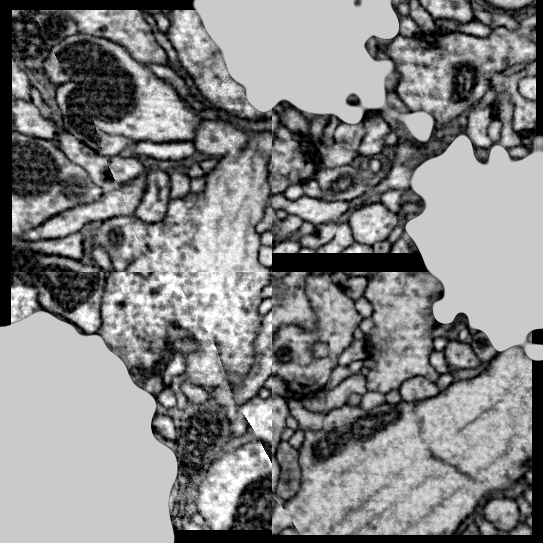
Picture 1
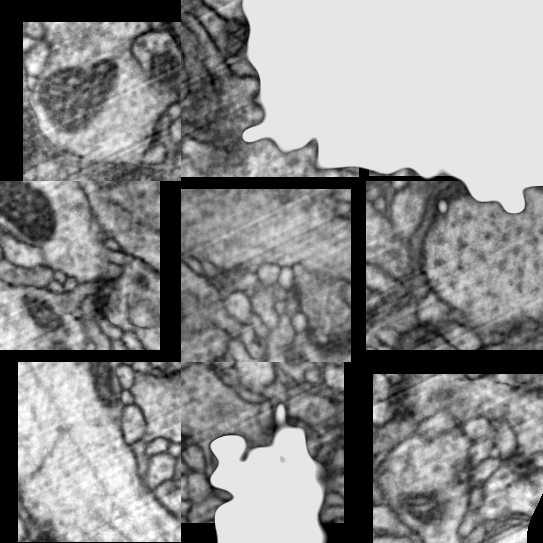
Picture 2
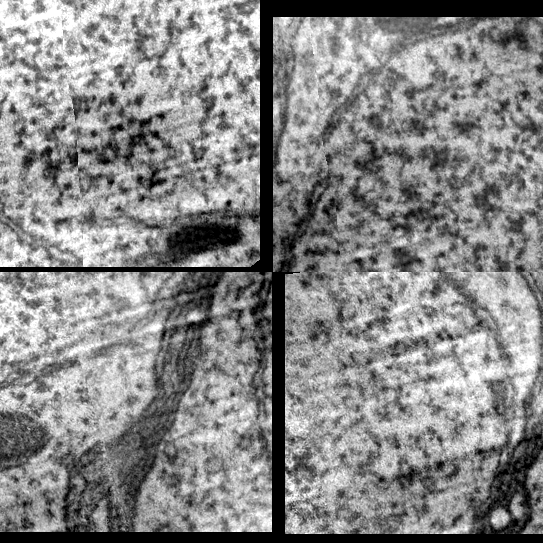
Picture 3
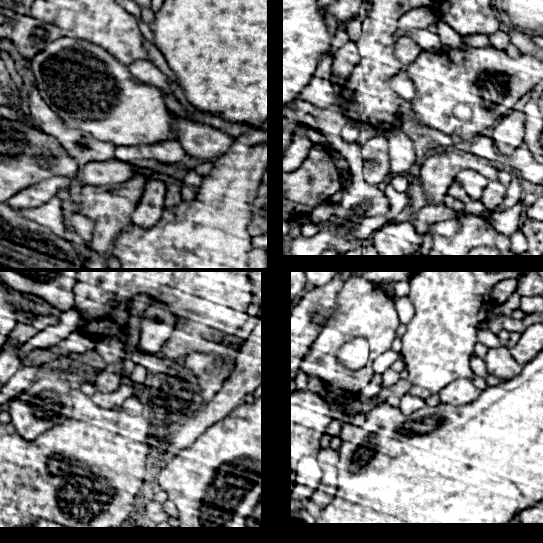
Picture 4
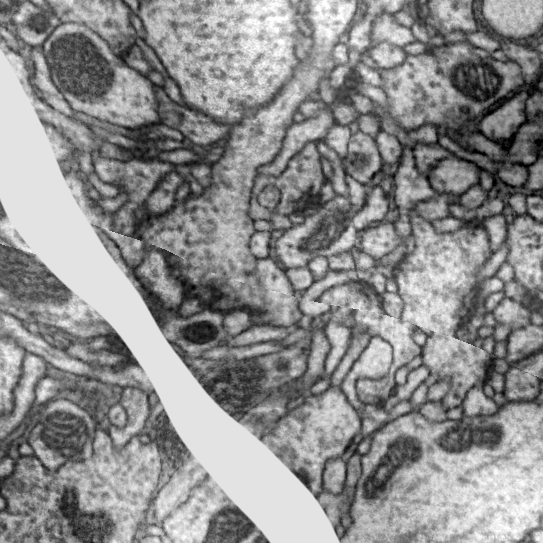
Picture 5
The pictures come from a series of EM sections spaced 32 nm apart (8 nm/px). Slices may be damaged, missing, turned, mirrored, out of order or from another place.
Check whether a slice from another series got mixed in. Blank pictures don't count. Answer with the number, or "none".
3

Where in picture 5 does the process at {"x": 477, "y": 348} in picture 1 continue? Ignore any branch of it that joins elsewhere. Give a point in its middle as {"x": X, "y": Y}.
{"x": 530, "y": 340}

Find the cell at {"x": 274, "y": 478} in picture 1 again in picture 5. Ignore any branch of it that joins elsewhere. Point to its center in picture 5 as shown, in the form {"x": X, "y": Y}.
{"x": 335, "y": 474}

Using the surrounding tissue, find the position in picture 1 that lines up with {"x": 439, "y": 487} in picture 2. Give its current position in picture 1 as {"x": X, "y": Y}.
{"x": 443, "y": 61}

